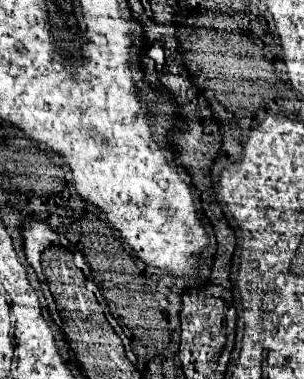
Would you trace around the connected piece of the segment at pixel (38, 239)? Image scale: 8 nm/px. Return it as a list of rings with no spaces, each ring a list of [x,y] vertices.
[[[33,217],[23,221],[21,235],[23,235],[23,249],[25,249],[29,265],[37,265],[43,249],[47,249],[49,245],[61,243],[65,247],[65,243],[69,243],[63,235],[55,233],[45,221],[33,219]]]

